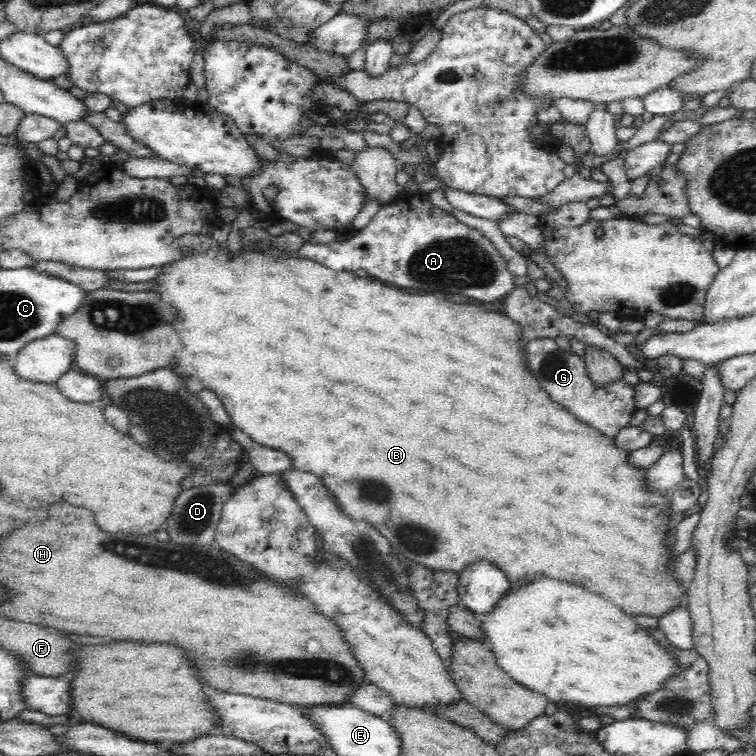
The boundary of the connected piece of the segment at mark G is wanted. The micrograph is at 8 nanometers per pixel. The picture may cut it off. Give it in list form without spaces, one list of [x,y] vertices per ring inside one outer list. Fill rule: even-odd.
[[[549,338],[531,340],[524,344],[525,367],[532,373],[540,387],[548,393],[556,404],[560,404],[566,412],[572,412],[582,424],[597,430],[602,436],[615,436],[636,412],[633,401],[633,388],[624,382],[598,386],[593,384],[584,372],[583,358],[576,354],[562,352],[558,344]]]

